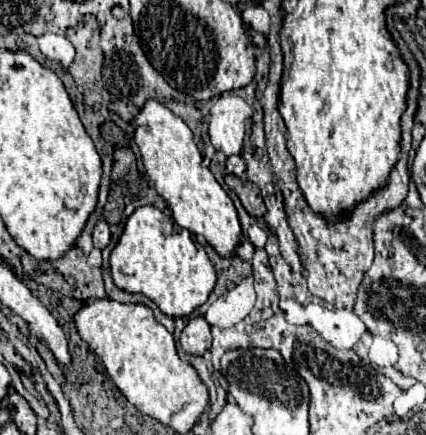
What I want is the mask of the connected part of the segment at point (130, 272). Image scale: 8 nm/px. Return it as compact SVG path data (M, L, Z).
M146 205L138 207L110 255L114 285L126 293L142 293L152 299L160 311L172 319L188 317L196 307L206 303L216 285L216 269L204 247L188 229L182 229L168 213Z

